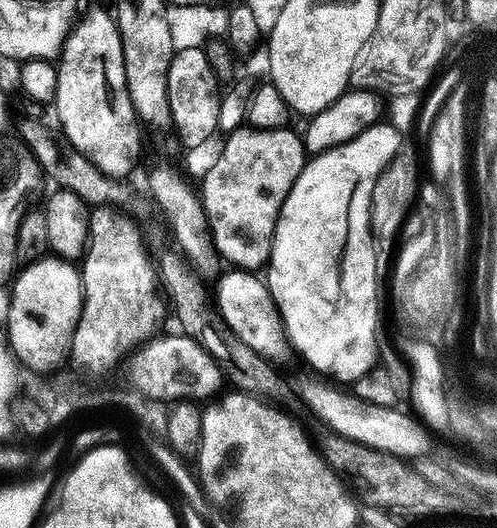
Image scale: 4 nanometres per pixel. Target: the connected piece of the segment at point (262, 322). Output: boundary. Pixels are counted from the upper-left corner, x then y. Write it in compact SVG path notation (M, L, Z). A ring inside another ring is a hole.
M232 268L225 271L217 279L214 304L223 320L246 346L269 360L276 360L276 357L288 350L287 333L267 283L257 276L257 273L245 269Z

